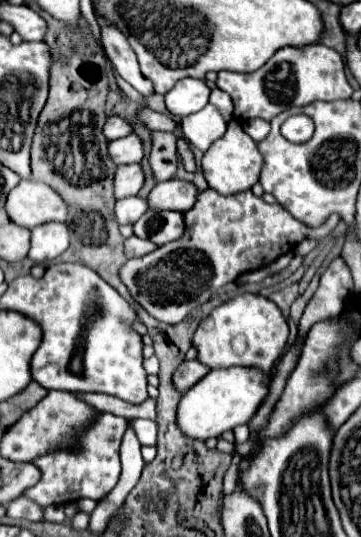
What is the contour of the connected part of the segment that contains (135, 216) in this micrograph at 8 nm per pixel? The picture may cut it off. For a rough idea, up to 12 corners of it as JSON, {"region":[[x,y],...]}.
{"region":[[137,196],[121,198],[115,204],[119,224],[135,224],[147,202]]}

